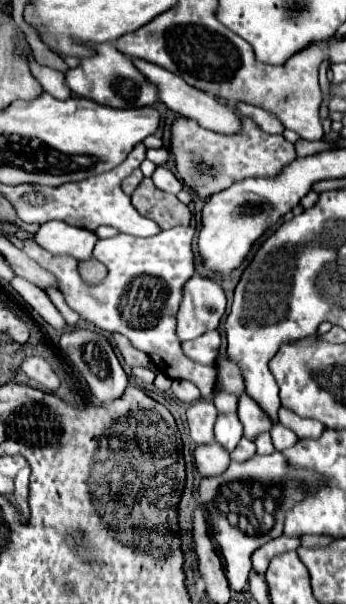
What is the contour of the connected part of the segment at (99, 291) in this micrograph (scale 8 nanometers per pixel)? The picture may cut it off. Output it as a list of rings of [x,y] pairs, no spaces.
[[[179,225],[147,239],[123,233],[111,239],[99,239],[95,243],[95,259],[109,269],[107,277],[99,285],[85,285],[77,275],[73,257],[69,255],[55,257],[33,241],[25,241],[23,251],[41,267],[55,273],[59,291],[63,293],[67,305],[81,315],[81,319],[99,329],[125,335],[131,345],[145,351],[157,369],[167,377],[193,381],[199,387],[201,397],[211,399],[215,387],[215,369],[189,361],[175,335],[175,315],[183,299],[183,287],[195,273],[195,257],[191,251],[193,237],[195,229],[191,225]]]

